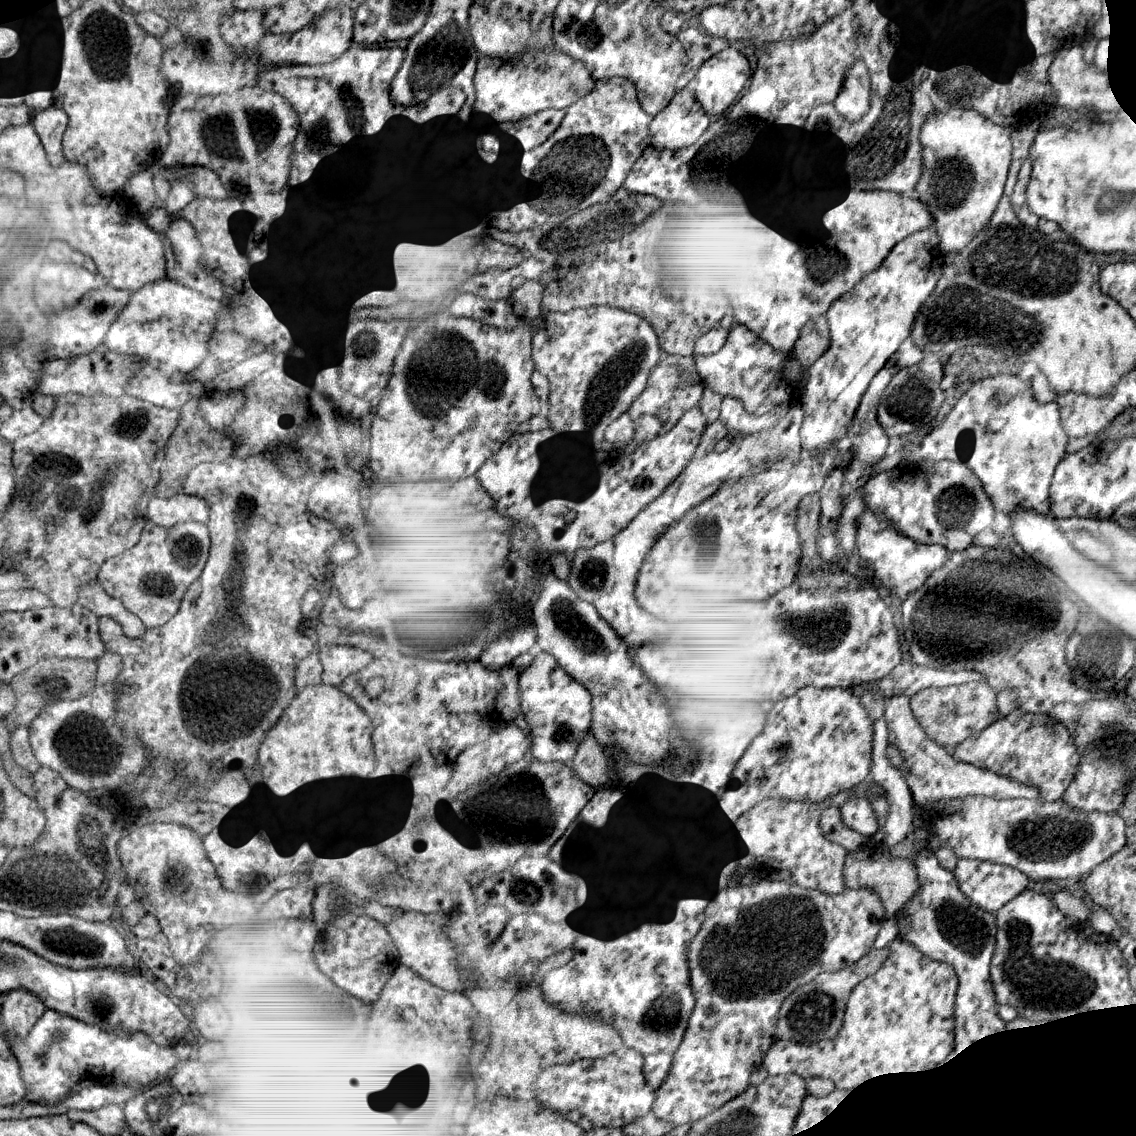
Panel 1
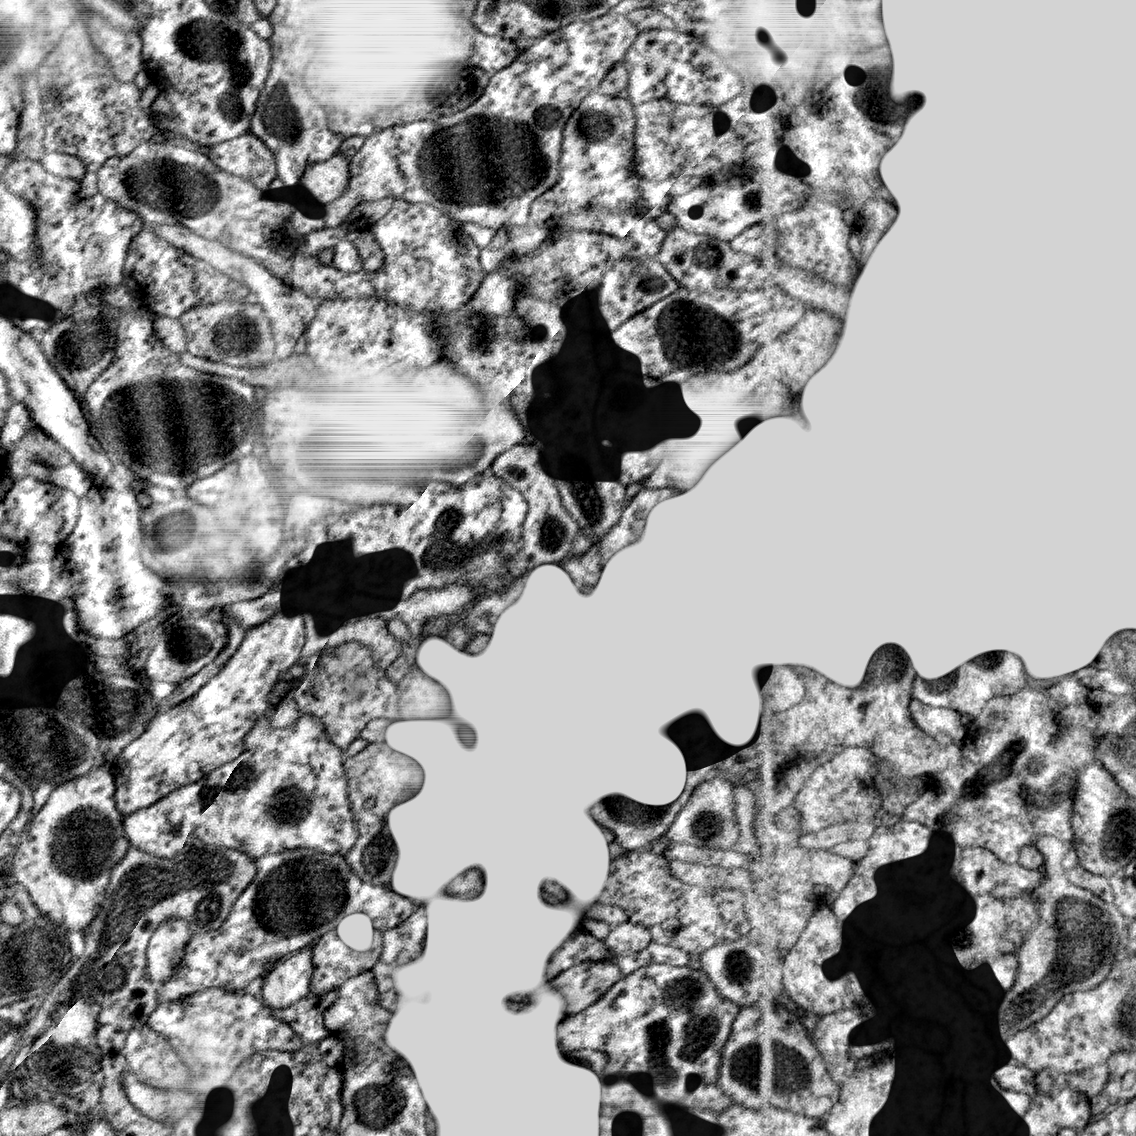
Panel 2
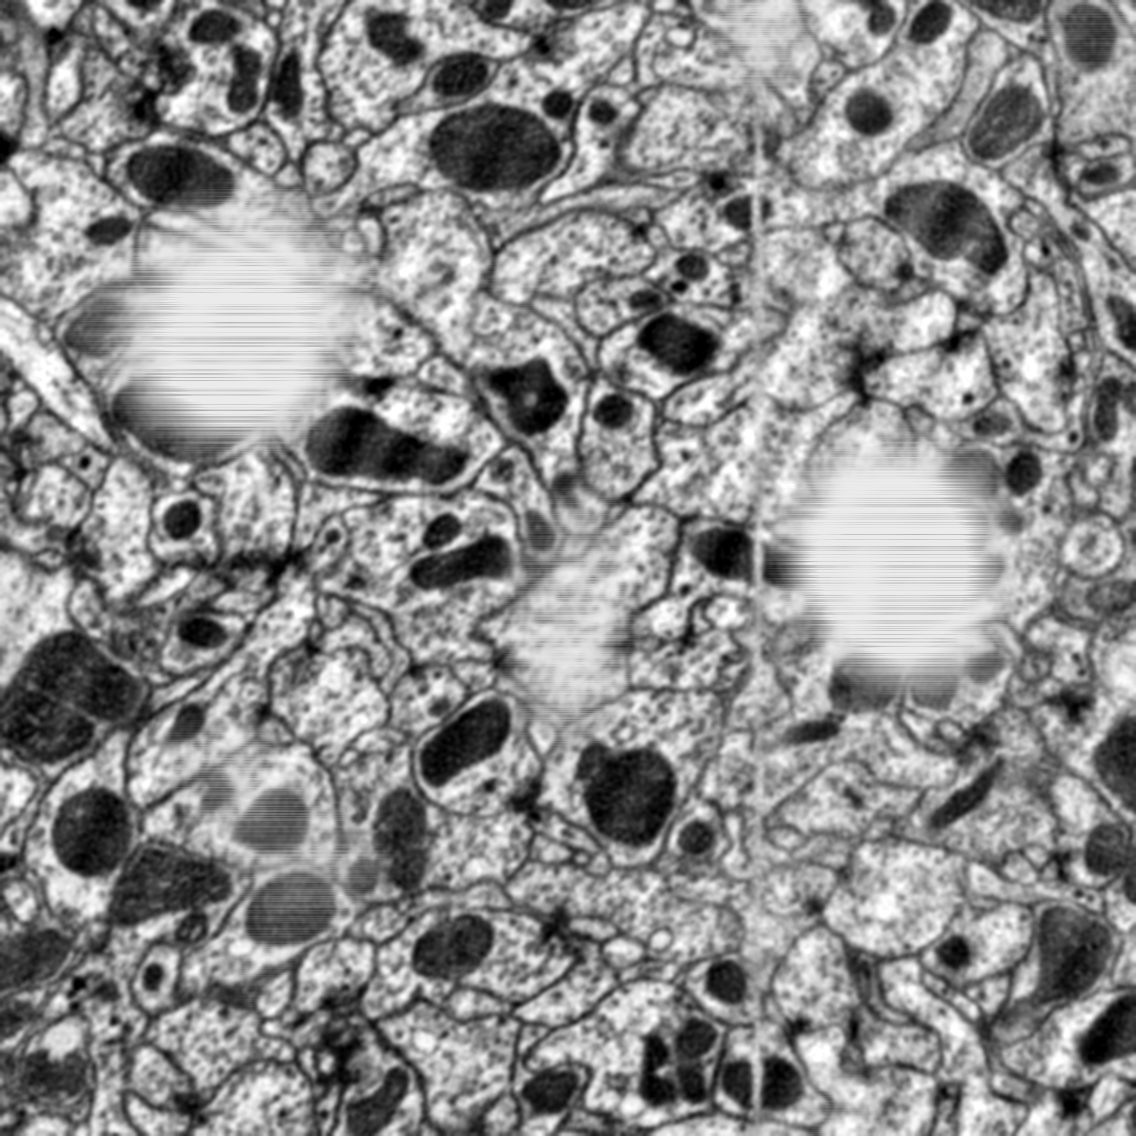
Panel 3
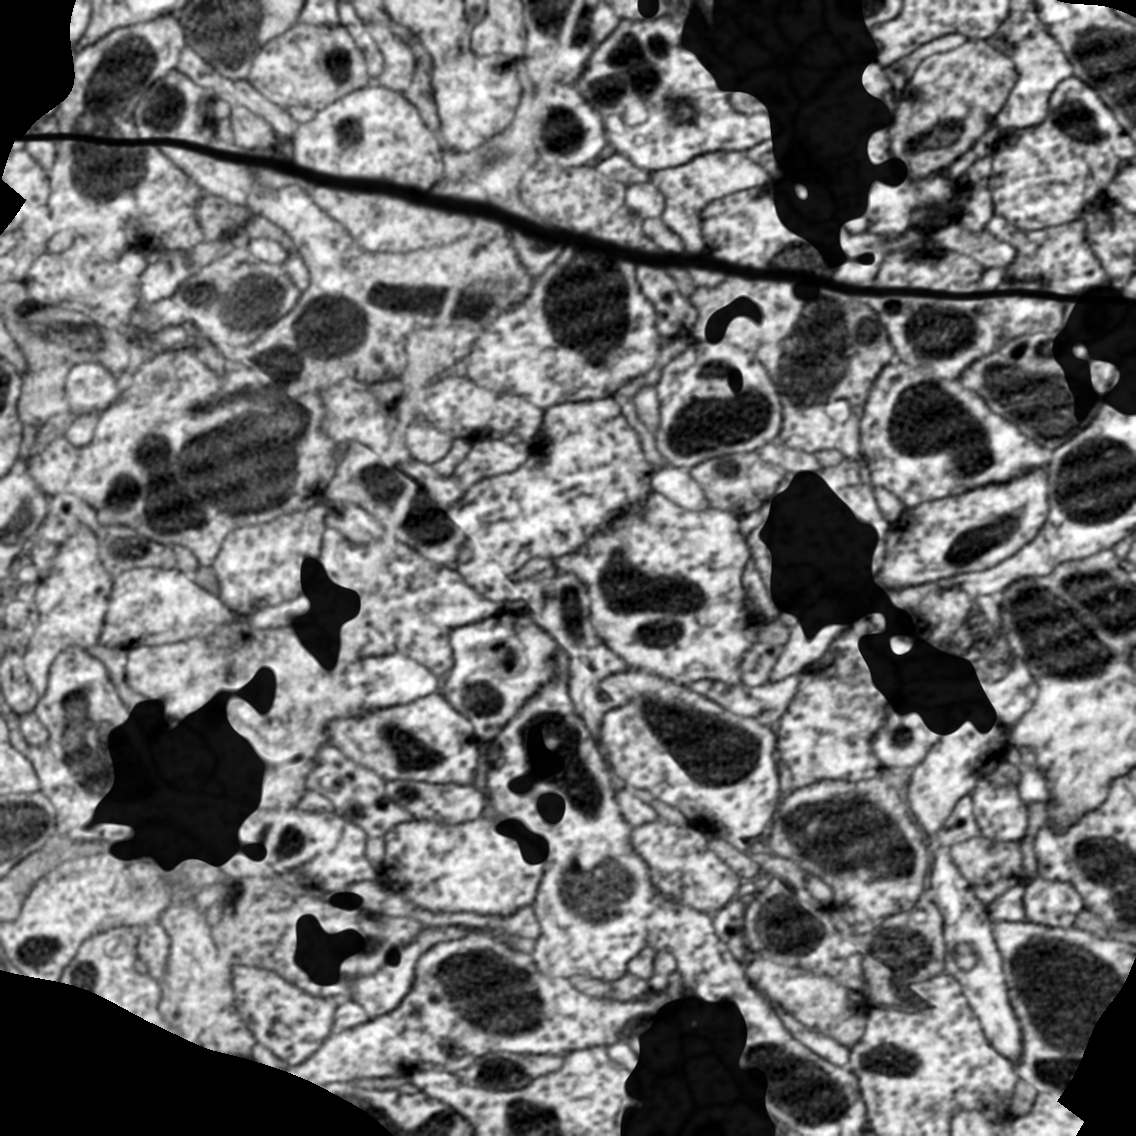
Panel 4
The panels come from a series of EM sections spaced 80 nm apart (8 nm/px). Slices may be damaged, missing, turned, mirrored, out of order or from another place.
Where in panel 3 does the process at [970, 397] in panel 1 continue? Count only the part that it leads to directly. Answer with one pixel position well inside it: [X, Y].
[110, 546]

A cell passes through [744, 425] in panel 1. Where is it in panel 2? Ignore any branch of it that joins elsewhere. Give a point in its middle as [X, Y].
[372, 632]

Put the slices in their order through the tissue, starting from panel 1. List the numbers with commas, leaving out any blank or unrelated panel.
1, 2, 3, 4

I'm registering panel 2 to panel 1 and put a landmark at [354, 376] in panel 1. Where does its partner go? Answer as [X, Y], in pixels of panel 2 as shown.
[729, 799]

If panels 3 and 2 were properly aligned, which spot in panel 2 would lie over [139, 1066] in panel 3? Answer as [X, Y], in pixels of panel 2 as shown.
[149, 1053]

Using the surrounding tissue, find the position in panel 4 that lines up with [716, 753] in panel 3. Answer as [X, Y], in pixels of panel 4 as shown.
[490, 312]

